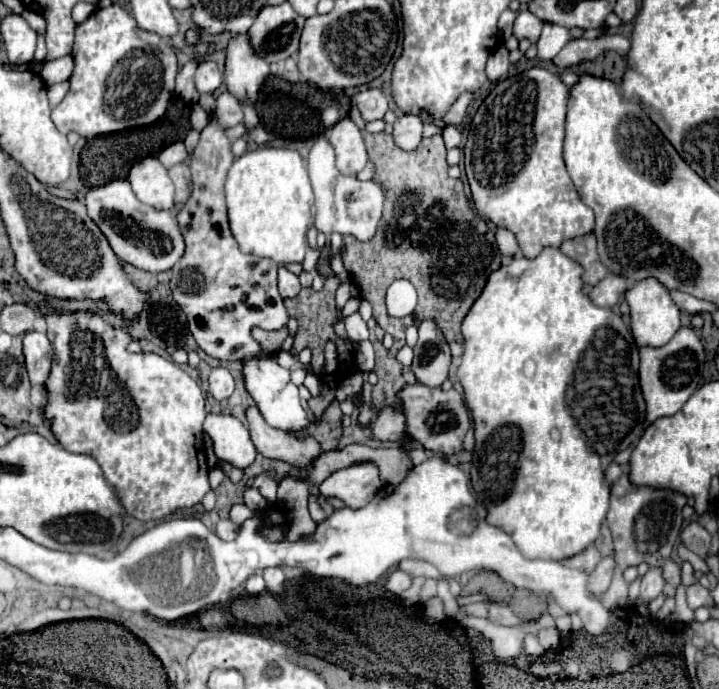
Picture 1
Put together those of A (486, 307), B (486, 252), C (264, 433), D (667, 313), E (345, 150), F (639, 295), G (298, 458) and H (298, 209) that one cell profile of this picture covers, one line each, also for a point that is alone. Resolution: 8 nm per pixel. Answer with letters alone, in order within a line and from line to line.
A
B
C G
D F
E
H

